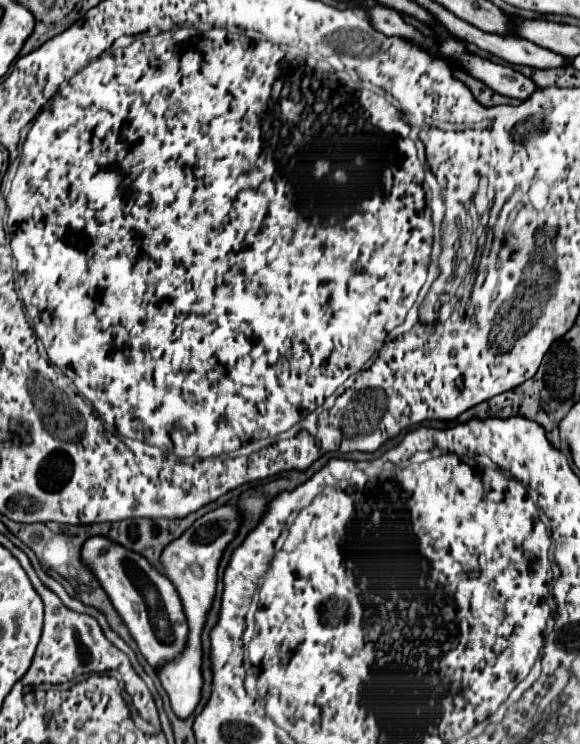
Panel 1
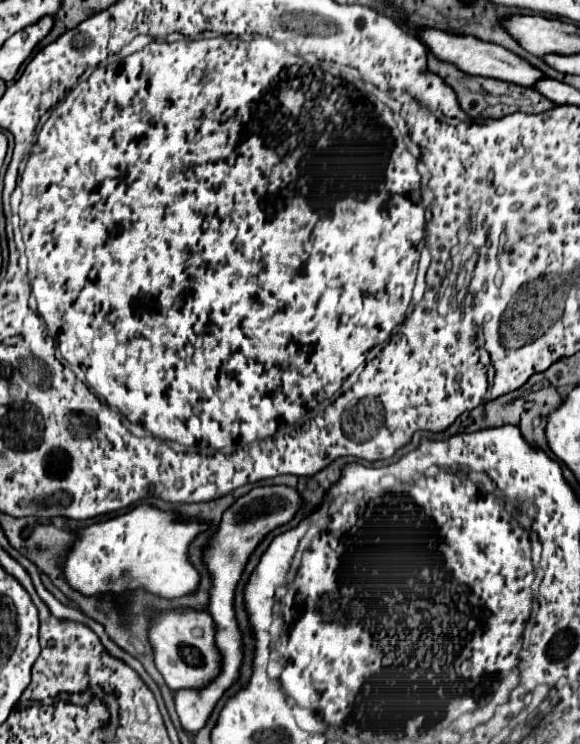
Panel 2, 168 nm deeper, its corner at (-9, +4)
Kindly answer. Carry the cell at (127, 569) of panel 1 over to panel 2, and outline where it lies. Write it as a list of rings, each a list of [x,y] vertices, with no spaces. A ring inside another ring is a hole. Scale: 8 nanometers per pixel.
[[[169,611],[155,619],[149,641],[155,649],[155,665],[171,691],[207,687],[221,673],[221,653],[215,645],[215,623],[205,611]]]

